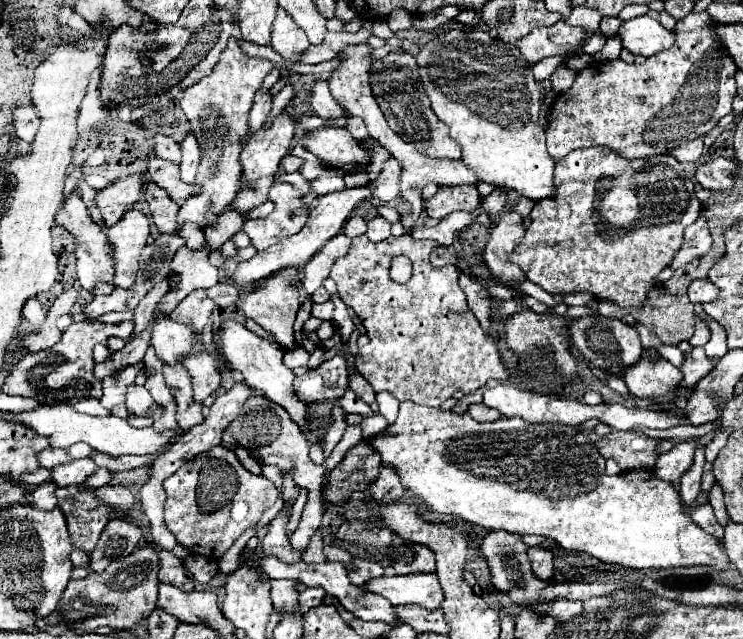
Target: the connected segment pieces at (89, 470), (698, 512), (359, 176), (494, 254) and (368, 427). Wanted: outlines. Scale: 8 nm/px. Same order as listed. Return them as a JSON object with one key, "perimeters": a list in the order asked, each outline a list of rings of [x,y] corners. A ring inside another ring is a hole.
{"perimeters":[[[[79,459],[79,461],[71,461],[67,465],[55,467],[51,481],[55,481],[59,487],[67,487],[67,485],[81,485],[85,481],[85,477],[93,475],[97,469],[95,461],[91,459]]],[[[709,503],[697,507],[693,513],[691,513],[691,519],[695,525],[699,525],[705,533],[713,535],[719,543],[723,543],[723,527],[717,523],[715,515],[713,515],[713,509]]],[[[353,171],[353,173],[345,175],[345,185],[347,187],[359,187],[359,185],[365,185],[367,181],[369,181],[367,171]]],[[[515,211],[505,213],[497,221],[497,225],[491,229],[487,247],[483,251],[485,265],[489,267],[493,277],[499,279],[499,283],[505,287],[527,279],[525,273],[521,273],[521,269],[517,269],[517,265],[513,265],[509,261],[509,255],[515,251],[515,247],[523,239],[523,235],[525,235],[523,217]]],[[[373,415],[369,419],[363,419],[361,421],[361,431],[363,431],[363,437],[369,437],[369,435],[377,435],[381,431],[387,429],[387,419],[383,415]]]]}

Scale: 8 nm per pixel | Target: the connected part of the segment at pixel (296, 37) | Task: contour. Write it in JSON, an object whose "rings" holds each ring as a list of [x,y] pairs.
{"rings":[[[277,9],[277,17],[273,23],[273,35],[271,35],[271,47],[289,63],[301,63],[301,55],[309,47],[307,35],[295,25],[295,21],[289,17],[285,9]]]}

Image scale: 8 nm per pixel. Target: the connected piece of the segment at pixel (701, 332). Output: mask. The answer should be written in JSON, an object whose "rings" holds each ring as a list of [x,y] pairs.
{"rings":[[[696,315],[695,337],[693,337],[693,339],[689,339],[689,343],[691,343],[693,347],[703,347],[707,341],[709,341],[709,329],[707,329],[707,325],[701,321],[701,318]]]}

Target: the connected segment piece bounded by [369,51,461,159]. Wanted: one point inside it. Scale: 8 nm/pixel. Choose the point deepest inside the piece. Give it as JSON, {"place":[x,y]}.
{"place":[408,110]}

